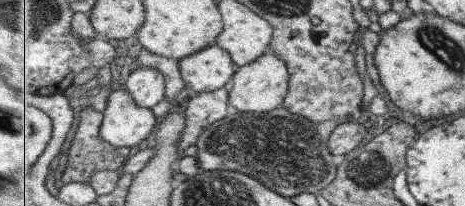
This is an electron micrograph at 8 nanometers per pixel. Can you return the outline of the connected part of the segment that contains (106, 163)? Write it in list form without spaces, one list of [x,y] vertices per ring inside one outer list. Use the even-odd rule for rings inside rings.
[[[92,106],[85,107],[80,112],[80,120],[75,135],[68,148],[68,162],[62,174],[61,180],[68,182],[90,183],[92,174],[98,170],[120,171],[122,166],[131,158],[130,148],[118,148],[110,144],[101,135],[101,126],[104,114],[95,110]]]

